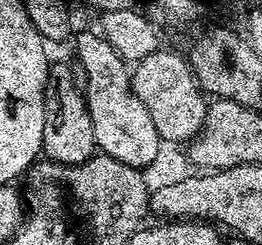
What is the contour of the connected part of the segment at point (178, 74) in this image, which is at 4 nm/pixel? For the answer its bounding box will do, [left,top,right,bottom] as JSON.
[131,50,209,145]

